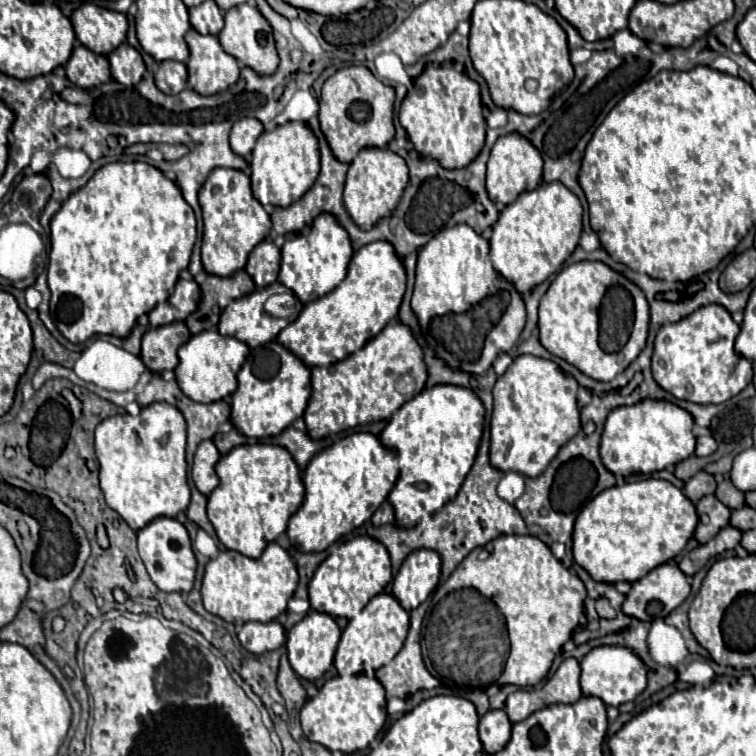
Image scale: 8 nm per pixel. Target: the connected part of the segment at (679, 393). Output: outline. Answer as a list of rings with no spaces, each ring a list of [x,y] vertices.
[[[706,305],[692,315],[664,325],[654,341],[654,381],[676,399],[700,405],[724,403],[738,395],[752,381],[752,363],[734,353],[734,339],[740,327],[722,305]]]

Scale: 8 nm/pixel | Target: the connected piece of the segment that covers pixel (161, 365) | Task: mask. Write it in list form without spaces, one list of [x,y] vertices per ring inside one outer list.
[[[170,323],[166,327],[148,329],[142,337],[142,363],[152,373],[172,371],[178,365],[178,347],[190,339],[190,331],[184,323]]]

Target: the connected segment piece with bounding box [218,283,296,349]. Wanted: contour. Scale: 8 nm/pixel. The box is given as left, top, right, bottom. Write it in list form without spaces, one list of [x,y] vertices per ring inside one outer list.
[[[272,283],[272,285],[264,287],[264,289],[258,289],[258,291],[250,293],[250,295],[244,295],[244,297],[240,297],[240,299],[234,299],[234,301],[222,311],[220,323],[218,323],[218,331],[220,331],[222,335],[236,337],[238,341],[246,343],[250,349],[262,347],[262,345],[266,345],[268,341],[276,339],[276,335],[296,317],[296,315],[292,315],[292,317],[288,317],[288,319],[276,319],[276,317],[270,317],[270,315],[264,311],[264,301],[266,301],[270,295],[276,295],[276,293],[290,293],[290,289],[284,287],[282,283]]]

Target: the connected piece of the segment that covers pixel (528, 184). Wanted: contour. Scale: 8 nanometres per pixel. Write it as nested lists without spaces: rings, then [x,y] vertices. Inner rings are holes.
[[[510,133],[496,141],[496,145],[492,147],[492,153],[488,159],[488,171],[486,171],[486,189],[494,203],[500,203],[500,205],[514,203],[514,199],[520,193],[536,189],[540,185],[540,177],[542,177],[542,157],[528,139],[524,139],[518,133]]]

